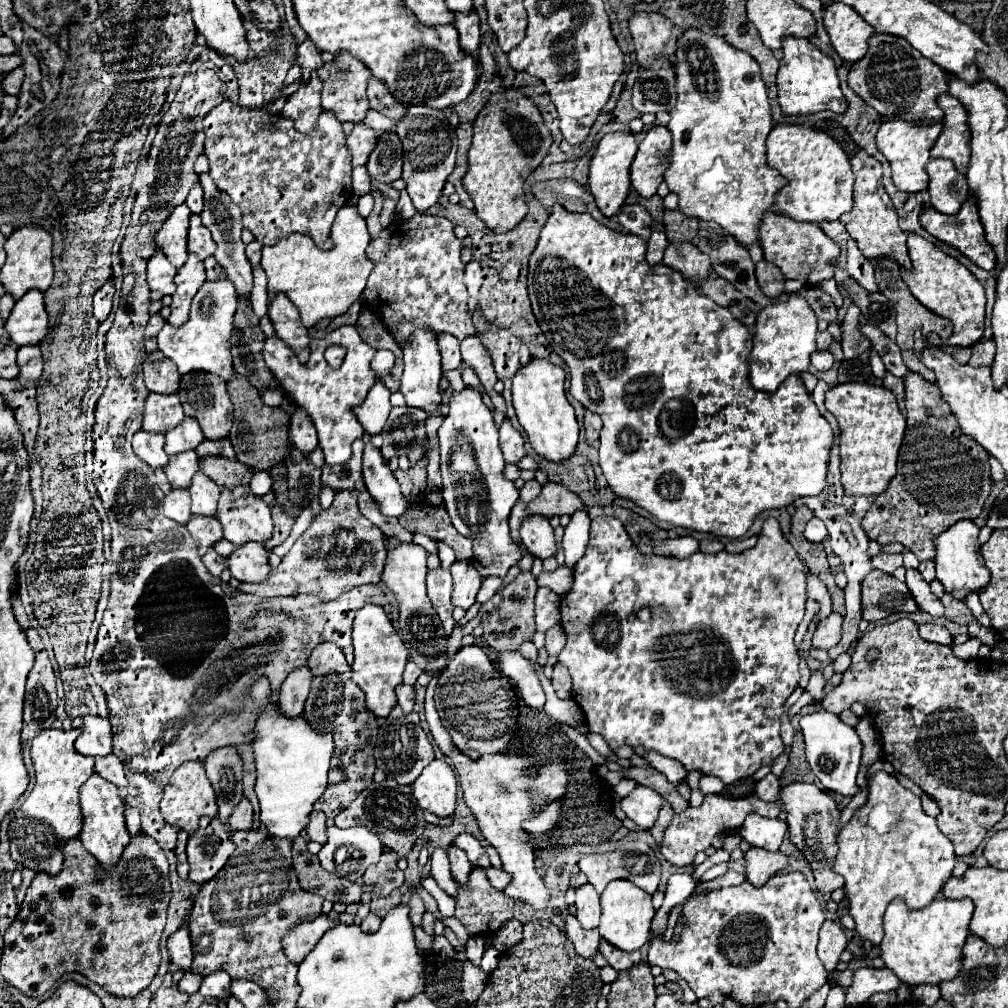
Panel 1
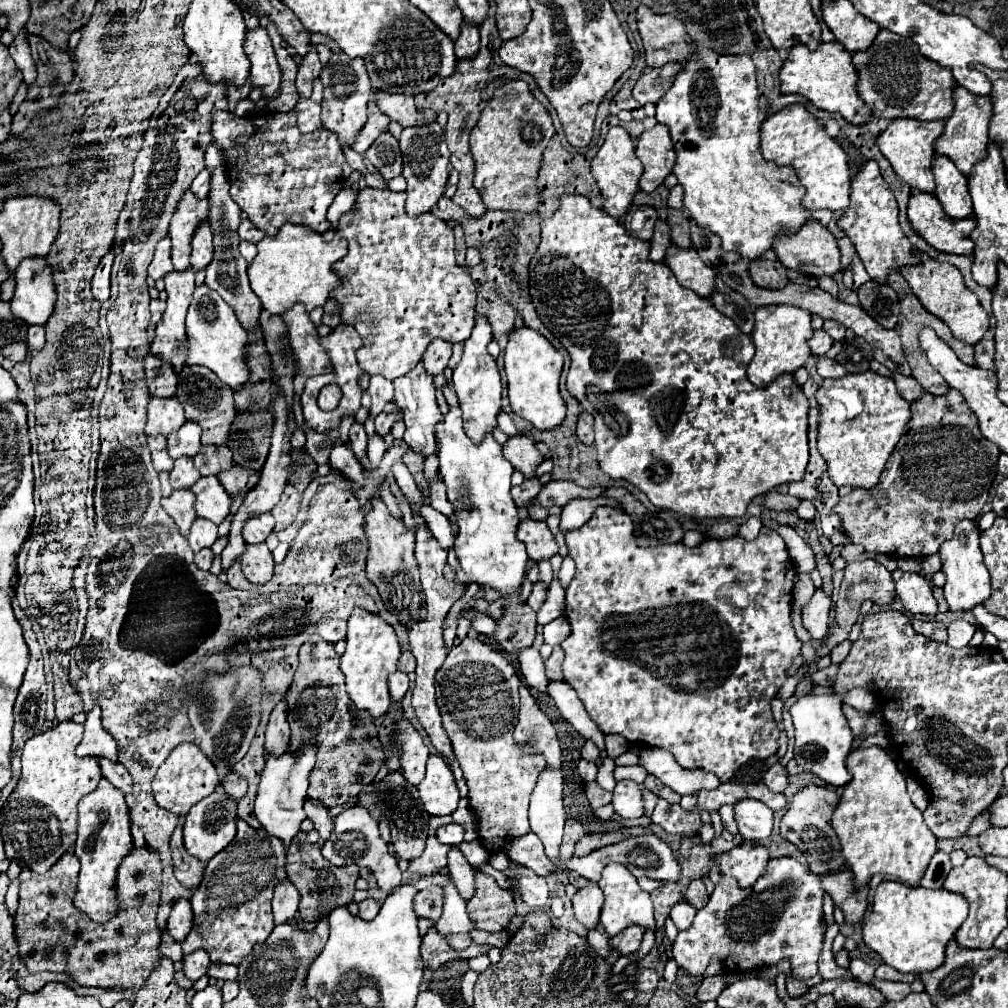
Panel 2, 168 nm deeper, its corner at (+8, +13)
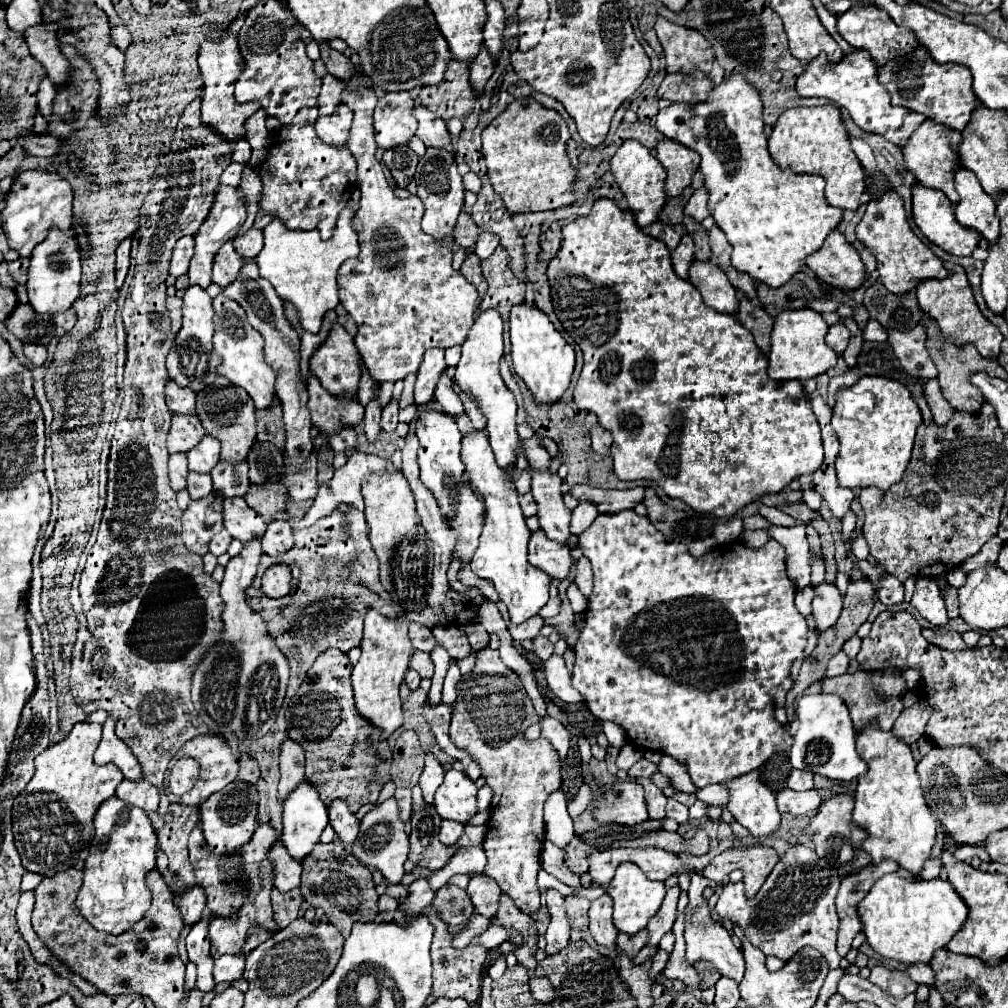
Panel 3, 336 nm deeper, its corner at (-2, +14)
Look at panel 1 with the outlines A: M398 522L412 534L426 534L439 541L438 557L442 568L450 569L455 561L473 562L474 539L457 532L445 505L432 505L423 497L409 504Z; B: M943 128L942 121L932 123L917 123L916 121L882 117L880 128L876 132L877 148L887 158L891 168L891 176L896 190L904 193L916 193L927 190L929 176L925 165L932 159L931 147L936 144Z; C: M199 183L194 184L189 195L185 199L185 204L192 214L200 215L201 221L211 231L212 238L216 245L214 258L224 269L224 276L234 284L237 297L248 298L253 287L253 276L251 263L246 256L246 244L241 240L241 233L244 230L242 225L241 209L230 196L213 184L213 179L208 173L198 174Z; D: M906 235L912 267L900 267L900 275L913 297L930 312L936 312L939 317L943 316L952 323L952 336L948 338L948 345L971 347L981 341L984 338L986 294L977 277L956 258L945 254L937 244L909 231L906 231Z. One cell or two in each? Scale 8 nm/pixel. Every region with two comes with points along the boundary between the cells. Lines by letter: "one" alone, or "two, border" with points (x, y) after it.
A: two, border (439, 542), (443, 541), (454, 552), (456, 560)
B: one
C: two, border (199, 182), (203, 197), (200, 214)
D: one

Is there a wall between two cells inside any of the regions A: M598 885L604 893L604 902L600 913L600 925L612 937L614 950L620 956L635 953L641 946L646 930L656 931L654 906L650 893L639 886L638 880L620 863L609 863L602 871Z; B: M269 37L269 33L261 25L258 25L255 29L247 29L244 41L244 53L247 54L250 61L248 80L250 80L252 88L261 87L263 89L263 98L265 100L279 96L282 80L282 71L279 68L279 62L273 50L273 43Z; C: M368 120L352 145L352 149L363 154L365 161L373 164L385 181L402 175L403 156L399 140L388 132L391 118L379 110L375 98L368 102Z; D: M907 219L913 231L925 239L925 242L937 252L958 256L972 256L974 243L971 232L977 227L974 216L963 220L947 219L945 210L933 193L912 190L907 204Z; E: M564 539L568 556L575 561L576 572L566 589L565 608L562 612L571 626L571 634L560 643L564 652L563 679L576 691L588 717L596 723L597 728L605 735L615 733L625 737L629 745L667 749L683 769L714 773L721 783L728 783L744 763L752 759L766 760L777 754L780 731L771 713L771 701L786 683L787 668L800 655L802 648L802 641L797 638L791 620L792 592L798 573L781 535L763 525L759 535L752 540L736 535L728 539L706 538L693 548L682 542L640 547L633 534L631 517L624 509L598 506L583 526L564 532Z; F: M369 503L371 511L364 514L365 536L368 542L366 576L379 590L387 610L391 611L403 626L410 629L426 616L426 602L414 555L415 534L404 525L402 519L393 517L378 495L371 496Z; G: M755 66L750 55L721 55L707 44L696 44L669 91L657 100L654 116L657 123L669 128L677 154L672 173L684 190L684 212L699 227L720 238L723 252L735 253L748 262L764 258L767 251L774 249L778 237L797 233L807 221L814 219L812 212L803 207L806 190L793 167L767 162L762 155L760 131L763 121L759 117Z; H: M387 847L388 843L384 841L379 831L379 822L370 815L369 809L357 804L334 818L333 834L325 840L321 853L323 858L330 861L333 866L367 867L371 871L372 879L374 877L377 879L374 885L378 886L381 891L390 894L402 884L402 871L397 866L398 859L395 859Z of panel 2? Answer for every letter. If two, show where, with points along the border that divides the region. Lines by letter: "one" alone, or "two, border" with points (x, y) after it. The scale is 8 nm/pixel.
A: two, border (645, 930), (640, 924), (634, 923), (612, 937)
B: one
C: two, border (387, 132), (383, 132), (363, 155)
D: one
E: one
F: one
G: one
H: one

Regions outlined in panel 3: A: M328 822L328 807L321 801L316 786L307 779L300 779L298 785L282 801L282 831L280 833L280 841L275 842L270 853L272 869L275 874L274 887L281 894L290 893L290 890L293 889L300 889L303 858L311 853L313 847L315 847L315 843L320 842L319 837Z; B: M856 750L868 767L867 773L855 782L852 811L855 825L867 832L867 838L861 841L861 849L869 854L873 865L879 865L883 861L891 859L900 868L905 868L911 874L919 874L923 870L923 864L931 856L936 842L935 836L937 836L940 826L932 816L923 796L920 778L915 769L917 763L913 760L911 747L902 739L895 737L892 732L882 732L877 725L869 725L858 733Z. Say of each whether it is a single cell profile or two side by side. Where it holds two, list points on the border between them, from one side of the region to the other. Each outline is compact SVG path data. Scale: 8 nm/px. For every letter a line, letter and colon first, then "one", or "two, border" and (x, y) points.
A: two, border (280, 840), (287, 852), (301, 863)
B: one

